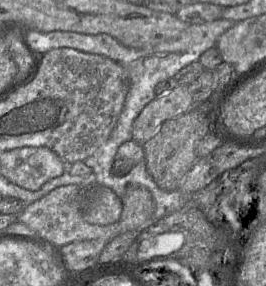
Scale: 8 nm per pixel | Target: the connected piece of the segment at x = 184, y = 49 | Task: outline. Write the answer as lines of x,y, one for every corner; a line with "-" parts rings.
220,18
204,24
190,24
177,39
161,42
154,47
144,49
127,47
111,35
105,33
84,34
72,31
41,32
37,30
25,30
24,34
20,35
25,46
38,55
45,54
56,48
74,48
82,52
106,56
126,70
129,78
129,91
119,119
108,140
91,156
83,160
83,162
93,170
97,185
110,188
120,198
124,195
129,184
140,184
148,189
155,201
152,222
156,222
183,208
190,201
192,195
186,195
180,189
172,191
161,189
149,174
145,161
139,162
125,176
114,175
112,173
112,163
118,148
122,143
132,139
133,123
143,108
156,97
156,85
161,81
174,77
175,74
190,63
198,61
202,53
215,47
219,37
233,27
235,23
235,21

